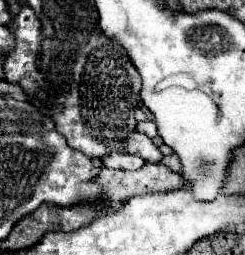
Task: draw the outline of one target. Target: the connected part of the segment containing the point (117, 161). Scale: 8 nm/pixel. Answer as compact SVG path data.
M109 152L103 156L103 164L107 168L115 168L115 170L139 170L145 164L145 160L141 156L133 156L133 154Z

